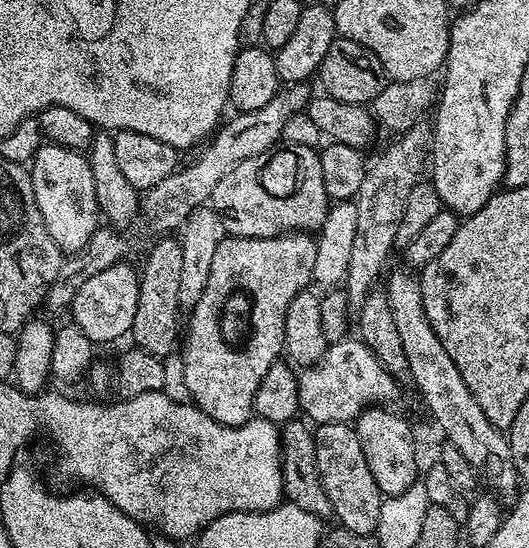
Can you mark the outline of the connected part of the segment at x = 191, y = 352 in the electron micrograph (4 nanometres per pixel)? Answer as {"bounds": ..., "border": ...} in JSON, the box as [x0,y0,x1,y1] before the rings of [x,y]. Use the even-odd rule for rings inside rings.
{"bounds":[180,232,317,426],"border":[[[298,232],[295,234],[281,234],[277,238],[234,238],[225,236],[221,238],[219,248],[215,248],[215,256],[211,259],[211,276],[207,276],[207,284],[203,290],[200,301],[191,308],[190,316],[187,318],[187,330],[189,326],[189,343],[184,343],[180,351],[181,378],[185,381],[185,390],[190,394],[192,405],[199,407],[211,420],[219,420],[224,426],[242,426],[254,417],[253,405],[255,404],[255,392],[259,384],[263,384],[263,376],[267,376],[267,368],[271,368],[273,362],[282,357],[285,344],[285,317],[287,308],[295,296],[299,296],[301,290],[306,289],[314,281],[313,269],[315,268],[317,239],[312,233]]]}

